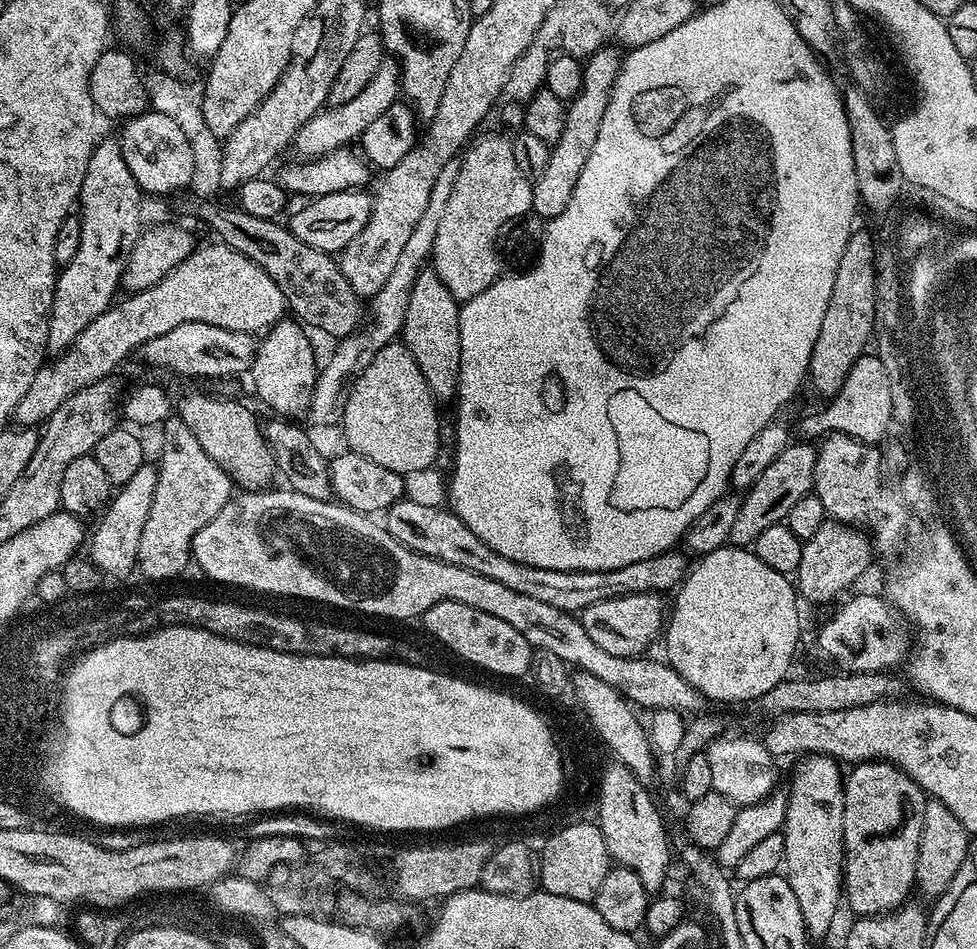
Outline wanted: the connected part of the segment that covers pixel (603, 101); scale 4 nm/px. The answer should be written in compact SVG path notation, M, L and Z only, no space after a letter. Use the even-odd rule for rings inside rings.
M616 46L602 47L583 61L582 90L573 100L567 101L566 126L562 126L562 138L551 145L552 153L550 162L546 162L546 170L542 170L538 179L532 181L532 212L541 221L558 218L558 214L570 206L574 186L578 186L578 178L582 174L582 166L586 166L586 158L590 158L590 150L594 150L598 126L602 126L602 114L606 114L606 106L612 97L612 87L620 73L621 63L622 52Z

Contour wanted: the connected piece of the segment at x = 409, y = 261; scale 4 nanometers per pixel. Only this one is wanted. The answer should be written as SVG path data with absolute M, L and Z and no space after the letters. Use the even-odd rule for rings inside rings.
M452 159L438 170L438 178L434 178L434 190L430 190L430 202L426 202L426 214L414 226L406 247L402 249L401 256L390 274L382 290L370 300L370 319L363 326L356 329L349 336L341 339L332 357L323 361L322 367L316 374L316 385L312 401L308 407L307 419L316 424L339 425L344 419L344 397L350 387L350 381L370 362L374 362L374 354L386 345L393 343L403 333L406 322L406 306L410 306L410 290L414 290L414 282L418 282L418 274L429 263L434 237L438 234L438 226L442 222L442 214L446 214L446 205L450 203L450 190L454 190L454 178L458 178L460 160ZM372 320L372 321L371 321Z

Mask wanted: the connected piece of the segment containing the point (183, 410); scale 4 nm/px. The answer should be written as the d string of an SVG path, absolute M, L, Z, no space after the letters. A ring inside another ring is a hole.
M184 392L177 400L175 397L174 412L182 423L190 426L190 434L198 438L198 446L202 446L202 450L206 450L206 454L210 454L210 458L214 458L214 462L228 472L233 485L244 490L264 490L269 487L268 479L274 476L276 462L268 449L263 427L259 423L256 425L256 416L246 405L236 400L211 400L204 392Z

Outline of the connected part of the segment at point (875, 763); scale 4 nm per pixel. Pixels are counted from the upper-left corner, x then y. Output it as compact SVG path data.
M869 760L866 764L857 764L847 773L843 781L844 790L844 882L842 885L846 904L853 908L857 917L883 916L886 912L892 912L909 899L908 896L916 888L916 863L918 862L918 842L922 834L922 818L924 817L924 806L926 797L924 792L912 781L901 768L895 768L893 764L885 764L883 760Z

